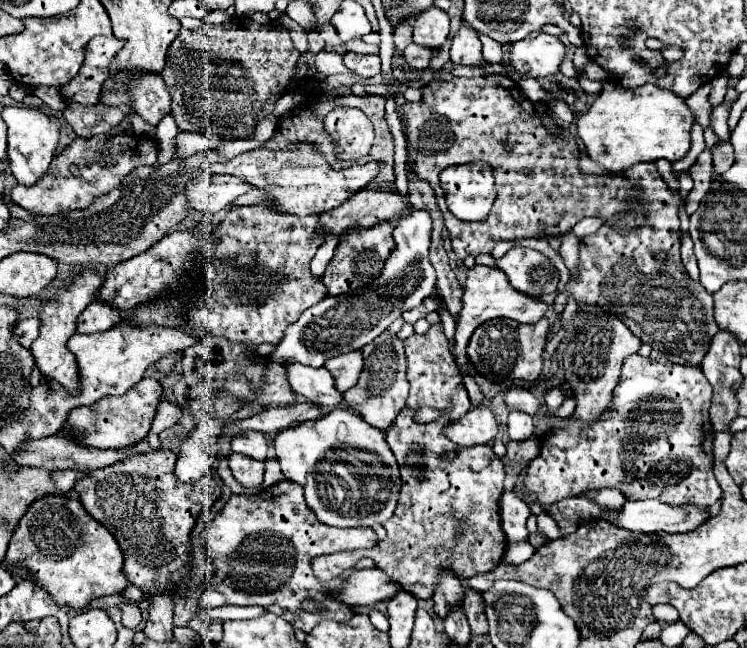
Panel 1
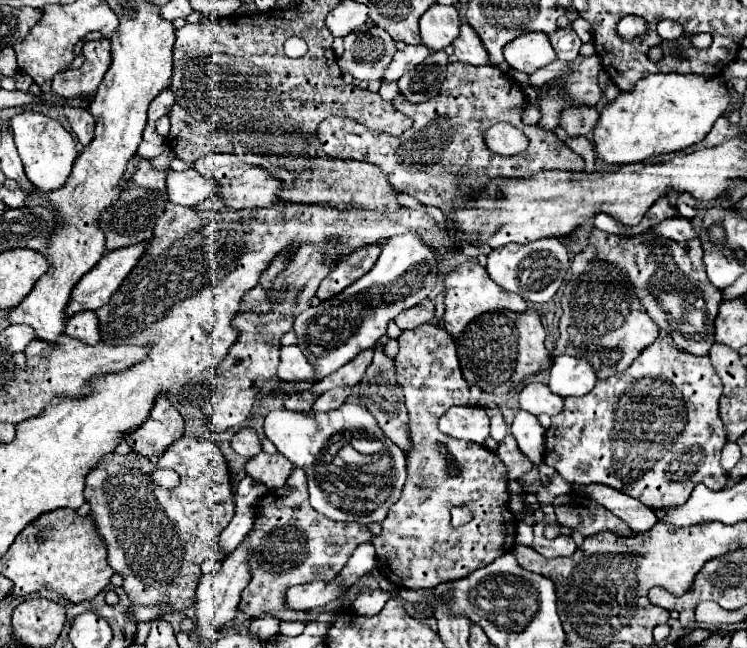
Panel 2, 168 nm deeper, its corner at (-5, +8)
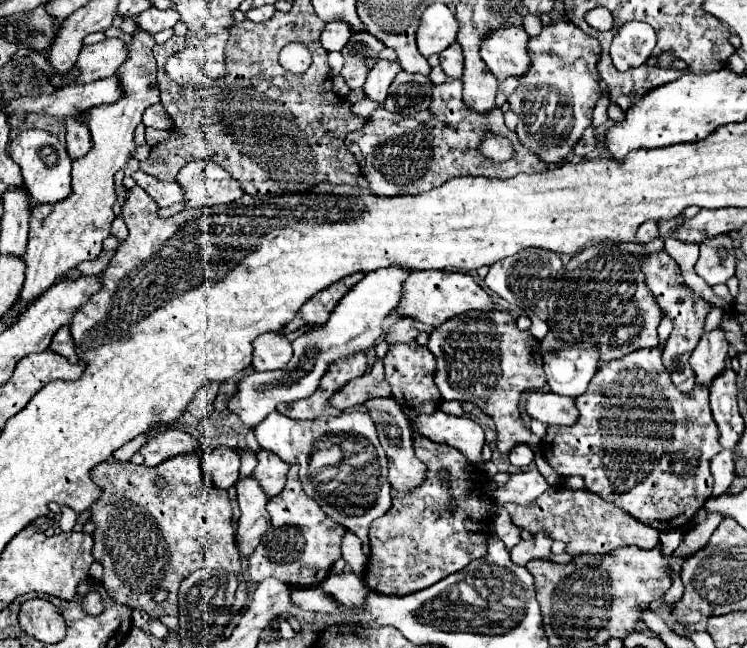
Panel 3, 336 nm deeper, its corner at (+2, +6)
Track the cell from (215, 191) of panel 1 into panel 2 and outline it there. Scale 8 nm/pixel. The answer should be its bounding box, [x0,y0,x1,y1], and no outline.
[166,168,218,208]

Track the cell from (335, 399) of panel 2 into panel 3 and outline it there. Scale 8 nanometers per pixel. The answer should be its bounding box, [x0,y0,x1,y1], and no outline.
[331,362,391,410]

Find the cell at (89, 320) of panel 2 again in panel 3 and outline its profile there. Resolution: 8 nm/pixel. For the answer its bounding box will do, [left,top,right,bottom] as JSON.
[49,326,77,364]

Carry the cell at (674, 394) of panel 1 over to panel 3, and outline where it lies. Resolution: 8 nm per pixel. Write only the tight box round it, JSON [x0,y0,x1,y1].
[541,346,721,532]

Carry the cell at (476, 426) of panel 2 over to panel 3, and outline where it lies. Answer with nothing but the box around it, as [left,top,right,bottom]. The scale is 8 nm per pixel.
[413,410,485,466]

